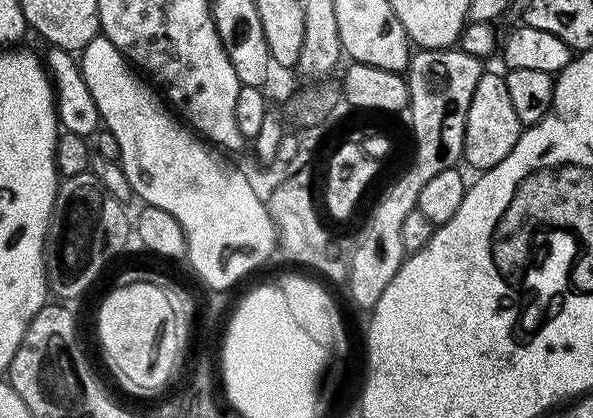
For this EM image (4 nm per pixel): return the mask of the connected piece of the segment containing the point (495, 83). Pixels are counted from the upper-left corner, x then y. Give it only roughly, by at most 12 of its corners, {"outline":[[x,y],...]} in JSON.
{"outline":[[484,71],[465,122],[463,160],[488,172],[524,125],[503,76]]}

